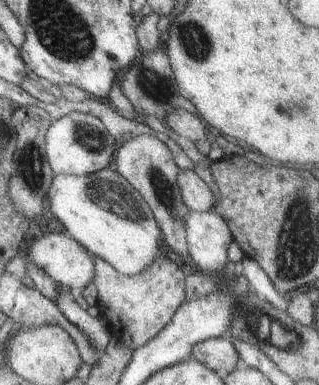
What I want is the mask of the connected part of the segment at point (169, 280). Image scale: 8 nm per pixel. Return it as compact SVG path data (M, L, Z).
M167 254L161 255L142 273L133 276L122 275L106 260L93 257L93 284L98 290L97 305L101 307L101 316L108 321L117 320L121 325L121 340L135 350L142 344L155 338L171 322L175 311L186 301L184 289L186 274Z

